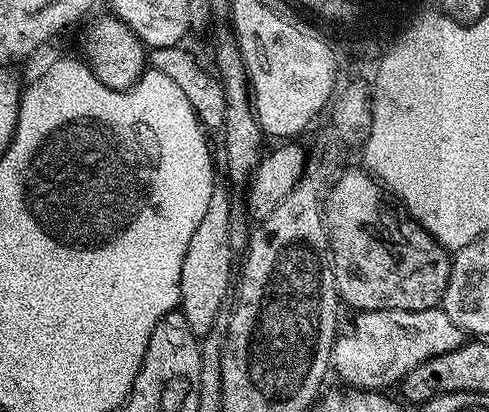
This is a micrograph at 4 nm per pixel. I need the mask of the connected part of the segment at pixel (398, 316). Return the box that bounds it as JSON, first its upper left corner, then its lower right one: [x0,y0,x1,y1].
[330,306,466,390]

